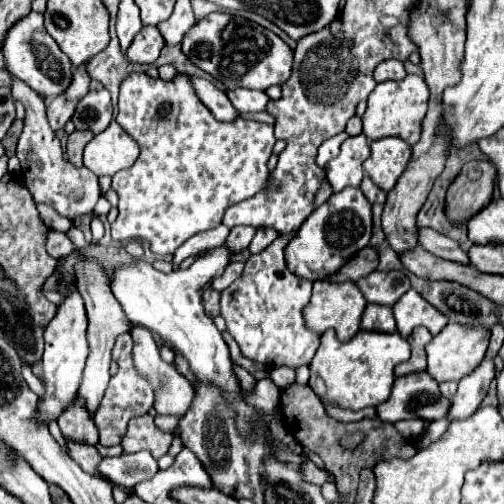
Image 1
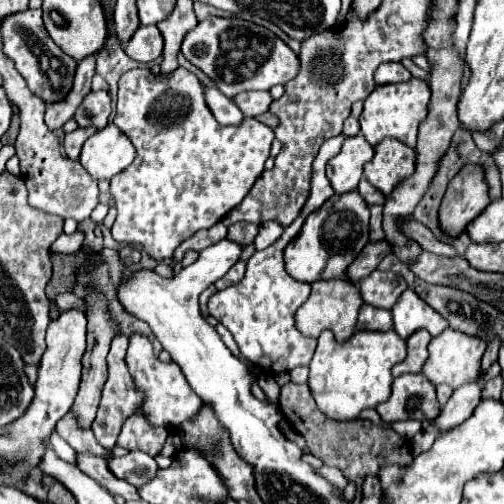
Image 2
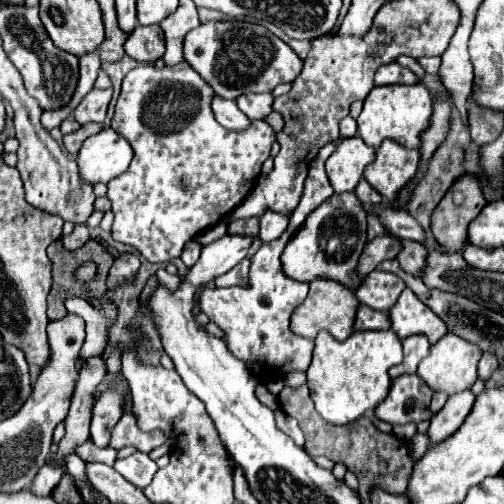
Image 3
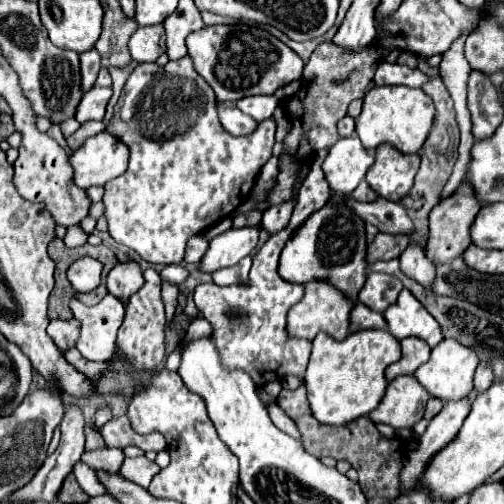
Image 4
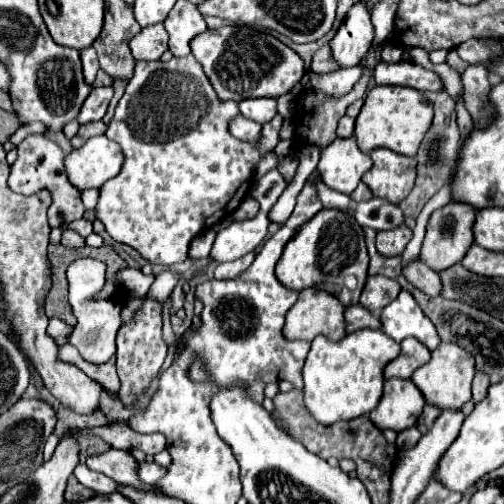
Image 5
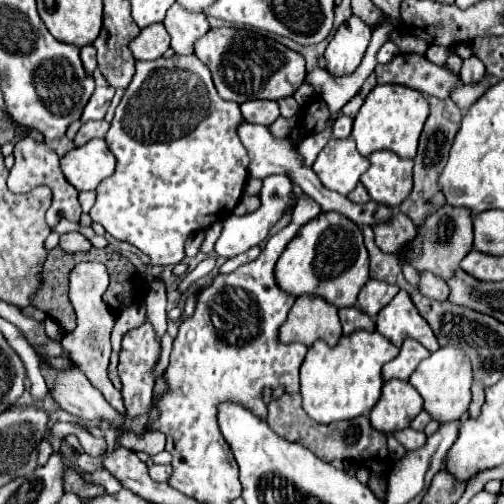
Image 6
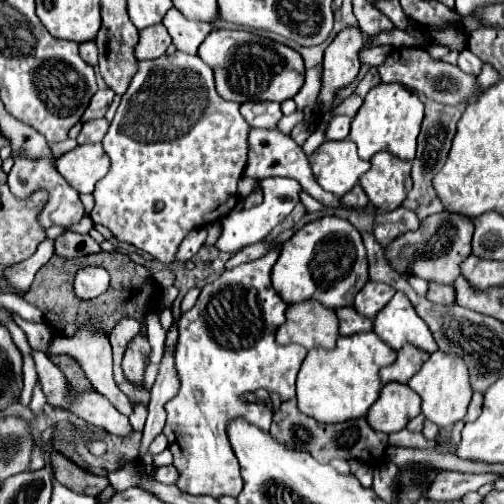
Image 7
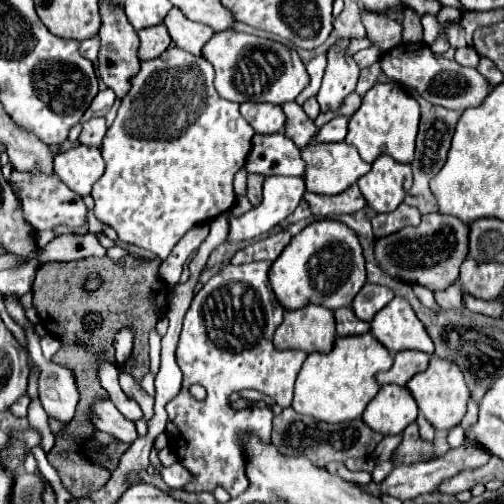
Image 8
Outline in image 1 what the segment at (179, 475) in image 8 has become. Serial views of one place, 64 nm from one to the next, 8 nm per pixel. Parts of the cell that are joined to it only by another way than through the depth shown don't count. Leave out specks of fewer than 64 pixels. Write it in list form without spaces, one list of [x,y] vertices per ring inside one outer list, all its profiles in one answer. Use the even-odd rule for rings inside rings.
[[[150,452],[122,454],[116,458],[102,458],[98,464],[98,474],[116,486],[132,488],[138,482],[152,478],[158,472],[158,464]]]

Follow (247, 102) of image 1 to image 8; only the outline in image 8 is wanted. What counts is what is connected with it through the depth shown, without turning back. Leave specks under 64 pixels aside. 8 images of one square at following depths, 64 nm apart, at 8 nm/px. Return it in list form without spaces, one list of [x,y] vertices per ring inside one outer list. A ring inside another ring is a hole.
[[[244,102],[244,104],[240,104],[240,114],[260,134],[280,132],[284,128],[284,122],[286,122],[286,116],[282,112],[282,106],[268,104],[268,102],[264,102],[264,104]]]

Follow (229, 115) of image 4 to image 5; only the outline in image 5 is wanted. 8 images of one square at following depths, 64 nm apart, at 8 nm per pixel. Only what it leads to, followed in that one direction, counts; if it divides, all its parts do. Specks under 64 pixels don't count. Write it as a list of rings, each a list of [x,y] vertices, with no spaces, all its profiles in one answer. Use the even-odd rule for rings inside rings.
[[[238,114],[238,116],[234,116],[232,120],[230,120],[230,130],[232,130],[232,136],[236,136],[236,138],[240,138],[240,140],[258,140],[258,136],[260,136],[260,124],[256,124],[254,120],[248,120],[248,118],[244,118],[242,114]]]

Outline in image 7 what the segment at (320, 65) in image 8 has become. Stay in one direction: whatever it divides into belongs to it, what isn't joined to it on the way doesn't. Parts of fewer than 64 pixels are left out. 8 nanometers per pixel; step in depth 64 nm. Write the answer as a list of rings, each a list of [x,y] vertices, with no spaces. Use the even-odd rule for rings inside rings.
[[[322,66],[306,70],[306,82],[300,88],[300,92],[294,96],[294,102],[298,104],[298,110],[304,110],[306,106],[310,106],[310,104],[314,104],[318,100],[320,76],[322,76]]]

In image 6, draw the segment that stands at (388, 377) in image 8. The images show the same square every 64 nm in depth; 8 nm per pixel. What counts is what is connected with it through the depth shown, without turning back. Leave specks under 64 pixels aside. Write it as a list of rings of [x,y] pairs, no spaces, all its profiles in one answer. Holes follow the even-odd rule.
[[[404,340],[402,348],[400,348],[400,354],[388,362],[384,368],[382,368],[382,378],[384,380],[390,380],[390,378],[398,378],[398,380],[408,380],[410,374],[416,370],[416,366],[428,358],[430,352],[416,340]]]

